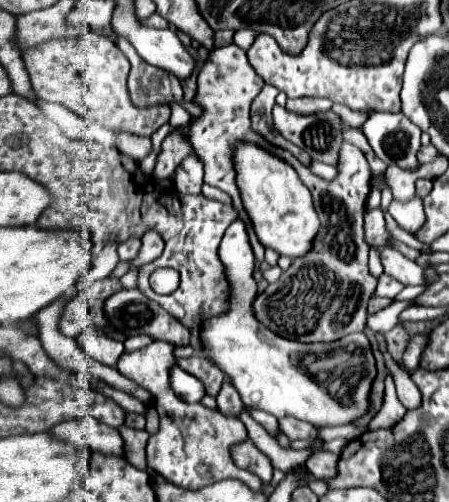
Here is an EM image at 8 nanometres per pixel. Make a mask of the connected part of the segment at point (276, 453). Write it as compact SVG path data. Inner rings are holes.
M244 407L244 411L240 413L238 419L246 425L246 429L248 429L248 437L254 439L256 447L260 447L260 449L270 457L274 469L280 469L280 471L286 473L286 471L290 471L294 465L300 465L304 459L308 459L310 451L306 451L306 449L304 449L304 451L286 449L286 447L282 447L282 445L278 443L278 439L270 437L260 425L256 425L256 421L248 415L246 407Z

